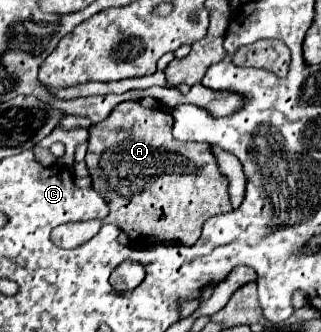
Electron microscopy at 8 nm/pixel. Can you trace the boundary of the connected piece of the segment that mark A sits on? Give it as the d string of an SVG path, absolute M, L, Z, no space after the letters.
M119 103L107 119L97 125L91 125L89 151L85 163L93 179L93 189L105 197L111 213L103 223L117 225L133 243L163 243L163 241L181 241L183 245L193 245L199 239L201 227L209 217L229 213L231 201L227 193L227 179L219 171L217 159L207 143L183 143L175 141L171 135L173 115L161 109L147 109L141 103Z

